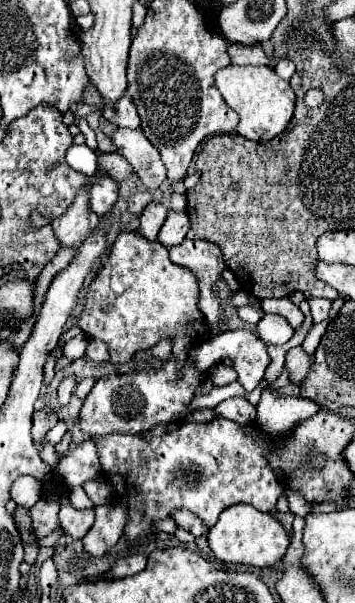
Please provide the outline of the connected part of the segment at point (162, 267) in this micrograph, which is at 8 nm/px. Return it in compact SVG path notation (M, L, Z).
M122 233L88 287L78 327L88 337L108 343L112 363L126 363L136 351L148 349L164 337L190 335L196 345L210 335L208 323L198 309L198 295L196 275L190 269L172 265L162 243L152 243L140 233Z

